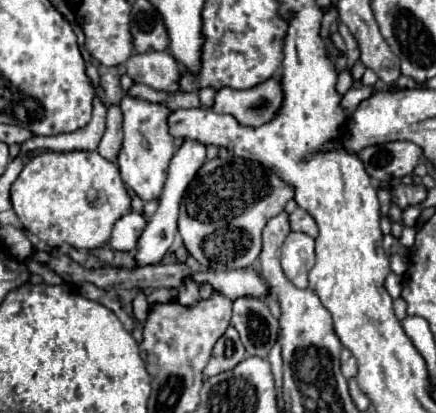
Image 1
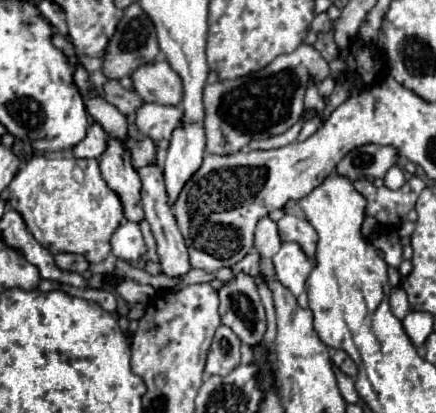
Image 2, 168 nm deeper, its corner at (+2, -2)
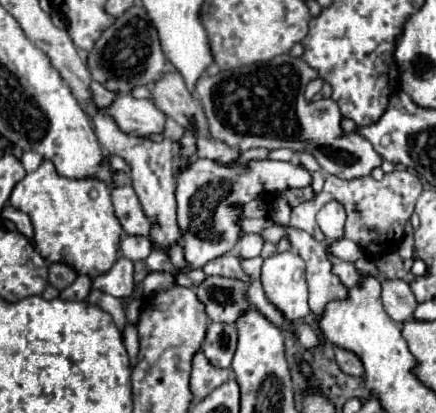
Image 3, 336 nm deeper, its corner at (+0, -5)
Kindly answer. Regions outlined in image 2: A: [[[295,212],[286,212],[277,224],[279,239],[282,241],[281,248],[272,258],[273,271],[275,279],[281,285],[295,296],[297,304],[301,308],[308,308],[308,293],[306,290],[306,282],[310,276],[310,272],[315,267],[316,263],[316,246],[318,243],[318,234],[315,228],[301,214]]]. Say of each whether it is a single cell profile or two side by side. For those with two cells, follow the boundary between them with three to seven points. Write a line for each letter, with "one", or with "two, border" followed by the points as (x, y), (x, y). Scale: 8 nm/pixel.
A: two, border (282, 243), (286, 241), (295, 242), (313, 267)

